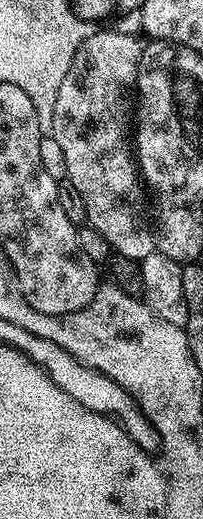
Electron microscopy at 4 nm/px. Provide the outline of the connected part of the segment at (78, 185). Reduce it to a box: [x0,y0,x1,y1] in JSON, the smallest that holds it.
[50,31,158,261]

